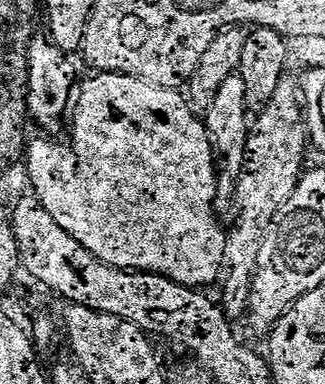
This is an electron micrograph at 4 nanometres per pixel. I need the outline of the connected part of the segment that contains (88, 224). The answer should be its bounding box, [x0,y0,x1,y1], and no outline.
[25,72,227,290]

